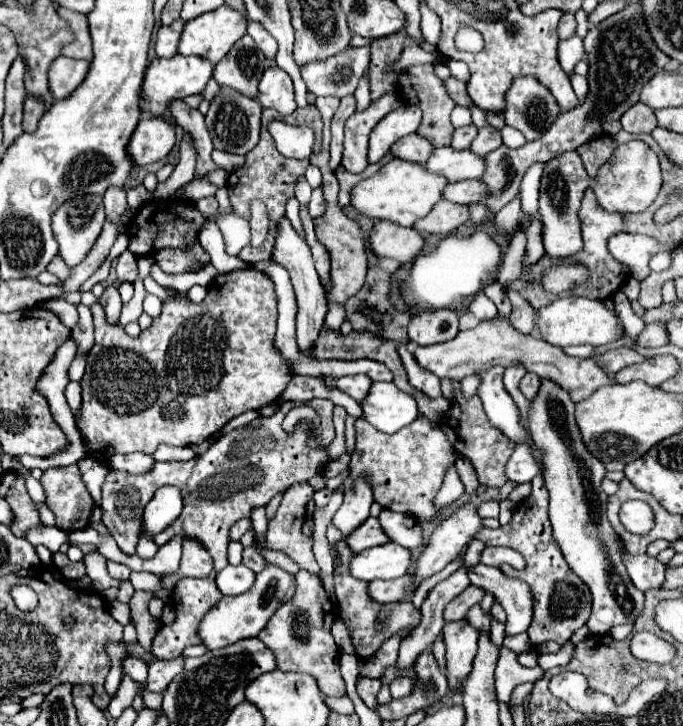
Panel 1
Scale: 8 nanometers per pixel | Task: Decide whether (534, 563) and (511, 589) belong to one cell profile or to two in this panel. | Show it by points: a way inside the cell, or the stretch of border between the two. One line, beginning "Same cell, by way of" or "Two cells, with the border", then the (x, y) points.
Two cells, with the border (500, 568), (501, 572), (504, 572), (509, 578), (522, 580), (529, 585), (533, 597), (533, 617), (531, 625), (526, 632)

